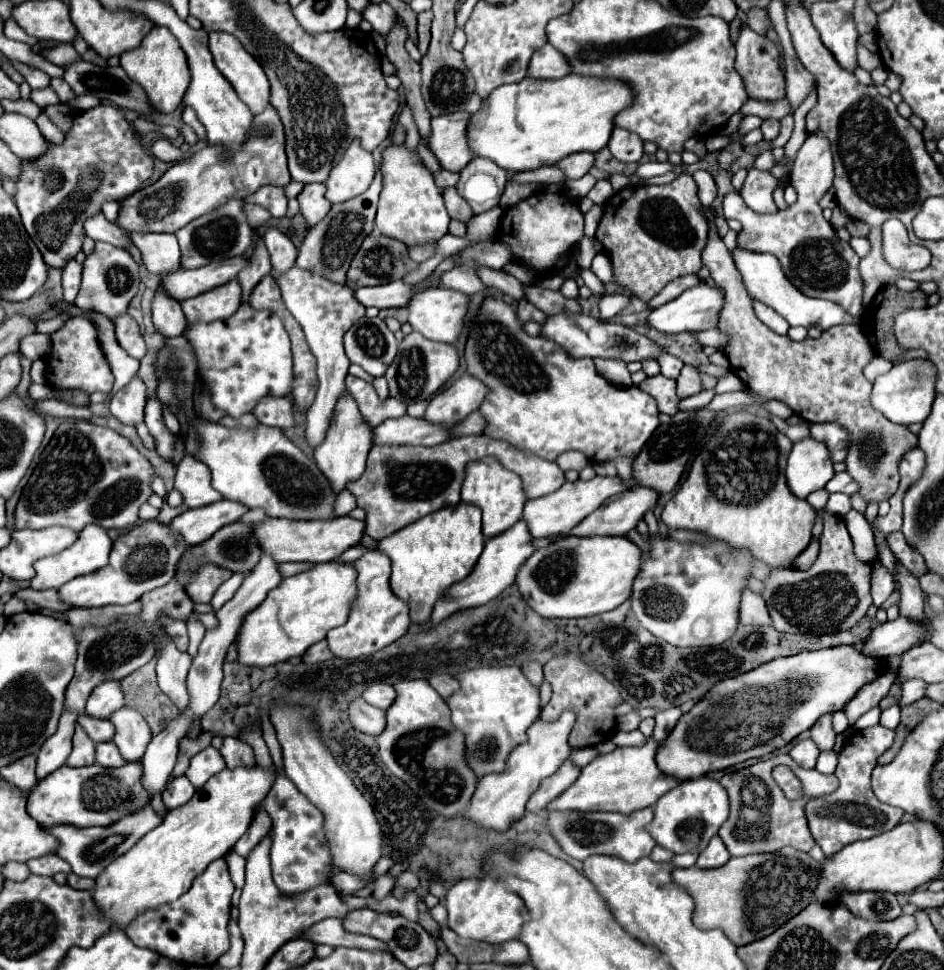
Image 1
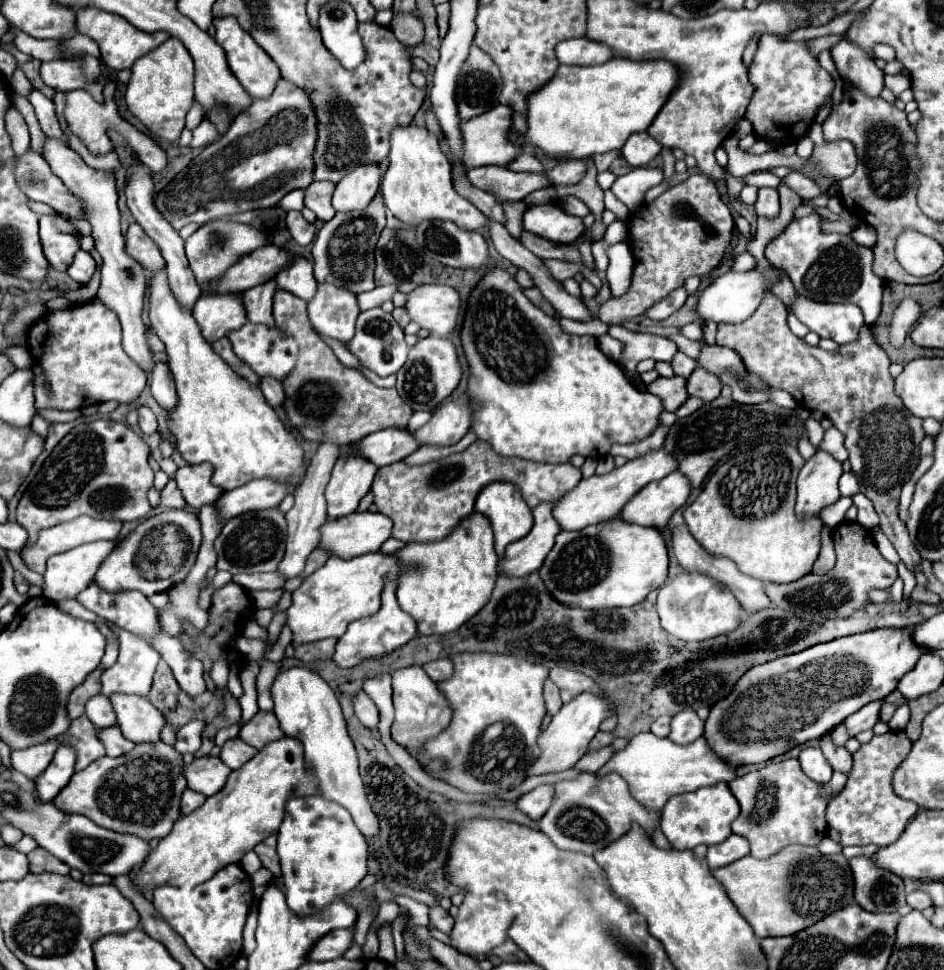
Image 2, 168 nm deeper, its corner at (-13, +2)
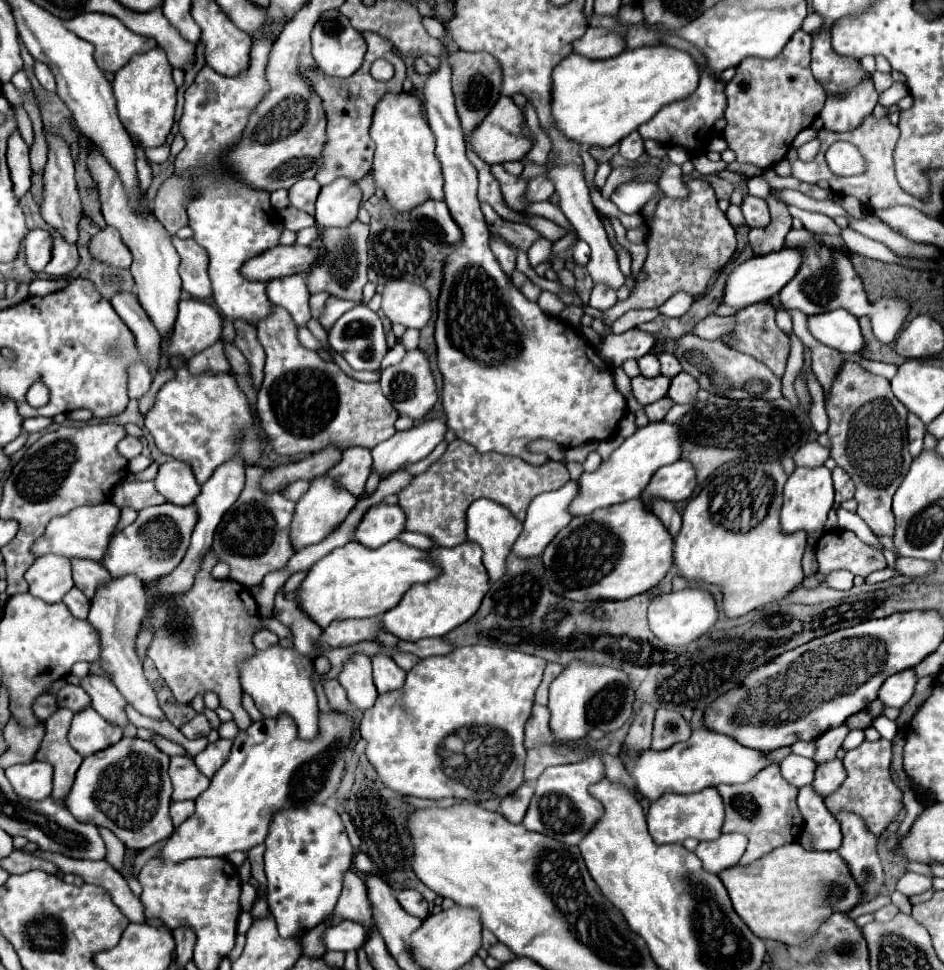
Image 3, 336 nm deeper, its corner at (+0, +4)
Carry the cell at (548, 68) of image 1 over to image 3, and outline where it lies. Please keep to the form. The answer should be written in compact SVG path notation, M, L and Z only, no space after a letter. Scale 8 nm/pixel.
M588 27L588 31L572 43L572 51L588 59L608 59L624 51L624 41L612 31Z

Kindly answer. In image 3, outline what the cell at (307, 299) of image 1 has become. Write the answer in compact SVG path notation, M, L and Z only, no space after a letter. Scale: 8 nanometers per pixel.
M314 293L314 295L310 295L310 311L312 311L314 319L320 319L320 313L324 309L326 297L328 297L328 293Z

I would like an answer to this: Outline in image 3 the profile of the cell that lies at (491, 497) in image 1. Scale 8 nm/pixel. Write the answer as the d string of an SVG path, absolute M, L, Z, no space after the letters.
M476 499L468 509L466 521L468 521L468 539L478 543L484 551L482 561L490 575L490 581L500 579L504 575L504 561L510 553L510 547L514 545L514 541L522 531L522 523L516 521L516 517L512 517L512 513L504 509L504 505L496 505L496 501L488 501L488 499Z

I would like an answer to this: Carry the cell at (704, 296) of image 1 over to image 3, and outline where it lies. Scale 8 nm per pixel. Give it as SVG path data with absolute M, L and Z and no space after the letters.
M782 247L776 253L768 253L762 257L752 257L744 263L740 263L726 279L726 287L724 287L724 295L722 295L722 305L728 307L748 307L754 305L758 301L766 301L772 295L778 295L778 291L796 275L798 267L800 267L800 251L798 249L790 249L790 247Z

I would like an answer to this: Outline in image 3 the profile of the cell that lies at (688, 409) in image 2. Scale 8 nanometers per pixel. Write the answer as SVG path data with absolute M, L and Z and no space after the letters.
M664 397L664 399L648 405L648 407L646 407L646 415L648 415L650 421L662 421L664 415L670 411L672 405L674 405L674 401L672 401L670 397Z

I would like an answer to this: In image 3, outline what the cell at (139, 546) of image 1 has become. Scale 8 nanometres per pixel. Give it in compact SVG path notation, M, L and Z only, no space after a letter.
M156 505L146 507L138 511L138 517L132 525L122 529L110 539L108 551L104 559L100 561L112 577L124 577L124 575L136 575L142 583L150 583L162 575L172 573L178 563L182 561L188 545L192 529L198 521L196 507L178 507L178 505Z

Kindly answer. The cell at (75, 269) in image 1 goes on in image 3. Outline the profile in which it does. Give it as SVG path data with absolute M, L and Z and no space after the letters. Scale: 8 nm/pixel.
M56 237L52 247L52 259L44 271L54 277L66 277L76 269L78 261L80 261L80 255L76 251L76 245L68 245L68 241L64 241L62 237Z

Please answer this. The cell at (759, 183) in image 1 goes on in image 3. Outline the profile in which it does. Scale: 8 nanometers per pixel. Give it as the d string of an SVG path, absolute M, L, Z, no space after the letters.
M746 195L742 201L742 213L744 213L744 219L750 227L766 227L770 223L768 205L760 197Z

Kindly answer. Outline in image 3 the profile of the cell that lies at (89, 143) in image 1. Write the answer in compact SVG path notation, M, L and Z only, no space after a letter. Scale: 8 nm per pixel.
M30 229L24 239L26 263L32 271L42 271L52 259L52 235L46 229Z

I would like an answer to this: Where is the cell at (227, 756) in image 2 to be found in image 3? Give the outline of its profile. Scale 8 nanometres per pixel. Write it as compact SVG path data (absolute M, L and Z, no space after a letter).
M218 739L216 743L210 743L204 751L200 751L194 757L194 761L206 777L212 777L226 763L226 759L230 757L230 751L232 751L232 741L230 739Z

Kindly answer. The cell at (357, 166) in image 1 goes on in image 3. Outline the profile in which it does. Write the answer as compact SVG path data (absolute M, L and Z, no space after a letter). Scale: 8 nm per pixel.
M338 177L320 189L316 201L316 223L320 227L348 227L358 213L362 191L358 183Z

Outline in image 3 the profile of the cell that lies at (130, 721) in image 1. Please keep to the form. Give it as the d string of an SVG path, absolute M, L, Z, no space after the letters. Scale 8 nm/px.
M88 675L88 677L84 677L82 687L90 695L92 707L102 717L106 717L108 723L114 723L114 725L118 725L122 729L130 725L130 719L126 715L128 701L124 701L122 693L116 689L116 685L112 685L112 681L108 677Z

